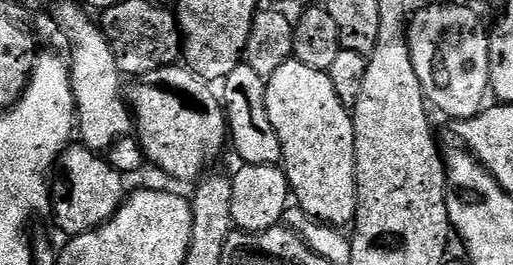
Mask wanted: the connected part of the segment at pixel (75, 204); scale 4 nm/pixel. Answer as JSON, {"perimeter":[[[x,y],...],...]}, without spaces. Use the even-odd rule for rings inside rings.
{"perimeter":[[[80,143],[70,144],[62,153],[59,168],[51,181],[51,217],[69,237],[78,237],[80,233],[106,225],[125,202],[125,181],[123,174],[100,152]]]}

